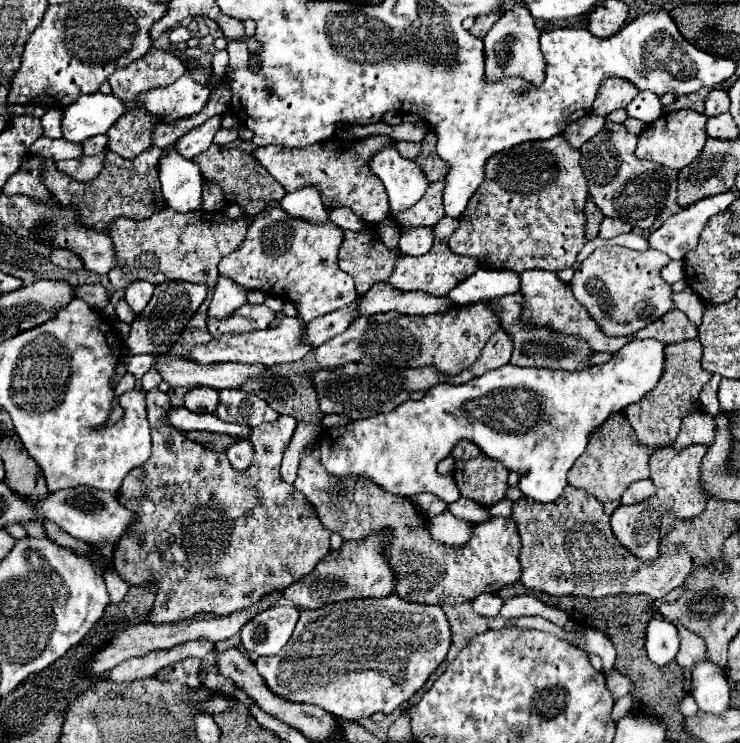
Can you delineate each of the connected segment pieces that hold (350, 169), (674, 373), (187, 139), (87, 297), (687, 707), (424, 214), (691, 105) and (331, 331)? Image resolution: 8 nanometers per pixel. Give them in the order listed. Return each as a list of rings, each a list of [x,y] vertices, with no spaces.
[[[366,137],[366,139],[328,139],[304,149],[288,149],[280,145],[266,145],[252,151],[252,157],[258,159],[264,169],[274,175],[274,179],[286,189],[294,191],[296,187],[314,185],[322,191],[324,205],[328,209],[334,207],[350,207],[356,215],[360,215],[368,223],[380,223],[390,215],[390,203],[386,189],[380,179],[376,179],[368,171],[368,161],[378,149],[390,143],[390,137]]]
[[[698,338],[668,345],[666,347],[668,361],[666,361],[664,375],[660,377],[660,383],[644,399],[640,399],[640,403],[632,403],[624,409],[624,415],[628,417],[632,429],[636,431],[636,437],[642,445],[652,447],[652,449],[668,447],[670,443],[676,441],[682,419],[690,411],[698,411],[698,407],[701,407],[700,391],[712,377],[711,373],[701,367],[702,350],[703,347]]]
[[[216,115],[216,117],[208,119],[206,123],[202,123],[200,127],[188,131],[188,135],[178,139],[178,143],[176,143],[178,151],[186,159],[192,159],[192,157],[200,155],[204,149],[208,149],[212,145],[212,137],[220,127],[222,127],[222,115]]]
[[[78,285],[78,287],[74,287],[74,297],[84,299],[96,311],[104,309],[104,305],[110,299],[108,293],[106,293],[106,289],[102,285]]]
[[[686,695],[682,701],[680,701],[680,713],[684,717],[692,717],[698,713],[698,707],[696,707],[696,701],[692,699],[692,695]]]
[[[444,181],[430,183],[422,199],[412,209],[396,215],[400,231],[410,231],[412,227],[434,227],[444,217],[442,191],[444,191]]]
[[[700,89],[698,93],[692,93],[692,95],[686,95],[686,97],[678,97],[672,105],[664,107],[664,113],[676,111],[676,109],[694,109],[694,111],[704,113],[704,101],[706,101],[708,93],[710,93],[710,89]]]
[[[358,295],[354,299],[354,303],[350,303],[348,307],[342,307],[340,311],[332,311],[328,315],[322,315],[322,317],[316,317],[312,323],[306,325],[304,329],[304,339],[312,345],[312,347],[318,347],[322,345],[324,341],[336,337],[338,333],[346,331],[348,325],[358,317],[358,299],[362,295]]]

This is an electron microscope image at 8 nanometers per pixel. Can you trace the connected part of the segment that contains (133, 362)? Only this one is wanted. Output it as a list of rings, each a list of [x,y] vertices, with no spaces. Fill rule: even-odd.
[[[134,355],[134,357],[126,357],[124,365],[126,369],[136,377],[142,379],[144,373],[148,373],[150,369],[154,369],[154,365],[158,363],[158,359],[154,355]]]

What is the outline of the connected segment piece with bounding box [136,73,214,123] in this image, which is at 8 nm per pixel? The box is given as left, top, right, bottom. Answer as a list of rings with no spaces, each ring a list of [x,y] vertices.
[[[186,73],[168,87],[156,87],[140,93],[136,105],[146,109],[150,115],[156,115],[162,123],[174,123],[176,119],[200,113],[208,103],[212,89],[212,85],[196,87],[196,81]]]

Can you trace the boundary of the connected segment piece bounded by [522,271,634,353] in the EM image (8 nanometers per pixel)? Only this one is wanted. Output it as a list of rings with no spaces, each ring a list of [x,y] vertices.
[[[524,271],[522,273],[522,323],[534,325],[534,327],[546,327],[560,335],[572,335],[584,339],[592,351],[610,351],[618,353],[626,343],[630,343],[634,337],[606,337],[600,327],[596,327],[594,319],[588,315],[588,311],[574,299],[570,285],[560,281],[556,273],[552,271]]]

